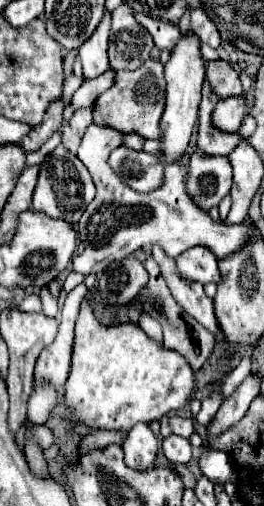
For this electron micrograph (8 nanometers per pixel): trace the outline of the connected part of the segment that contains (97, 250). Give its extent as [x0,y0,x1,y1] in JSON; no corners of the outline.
[72,123,246,275]

